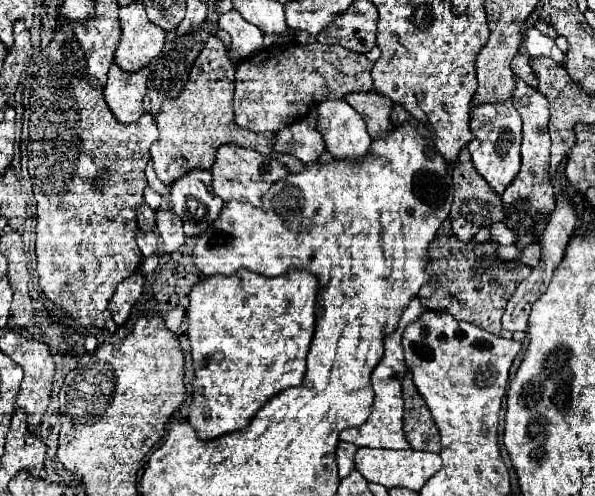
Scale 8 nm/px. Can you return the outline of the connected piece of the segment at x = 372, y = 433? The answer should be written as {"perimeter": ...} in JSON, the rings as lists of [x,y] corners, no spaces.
{"perimeter":[[[415,297],[413,303],[409,303],[409,307],[403,311],[399,327],[395,333],[385,337],[385,355],[383,361],[375,367],[373,375],[371,375],[371,385],[375,391],[375,403],[371,409],[369,419],[359,425],[359,427],[349,427],[345,431],[339,433],[341,441],[349,441],[357,447],[383,447],[383,449],[409,449],[409,443],[403,435],[403,397],[401,397],[401,379],[407,373],[405,367],[405,359],[403,359],[403,349],[401,349],[401,333],[403,329],[409,325],[409,321],[415,321],[421,313],[425,313],[419,297]]]}

